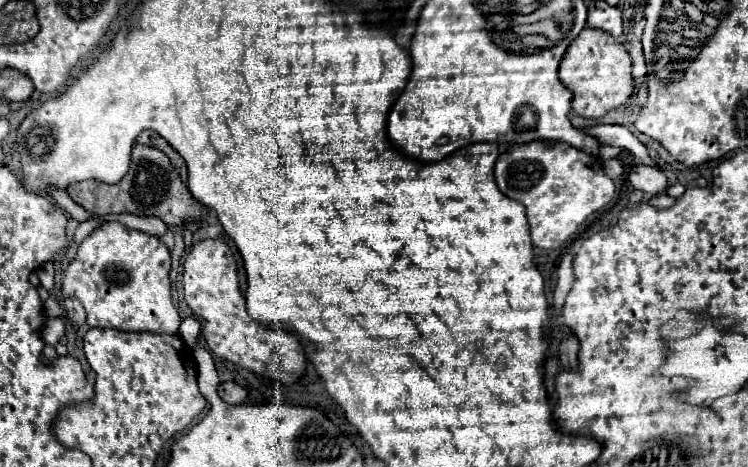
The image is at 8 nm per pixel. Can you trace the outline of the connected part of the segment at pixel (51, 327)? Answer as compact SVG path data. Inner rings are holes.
M46 318L44 328L42 328L42 340L48 346L56 346L60 338L64 336L64 322L60 318Z

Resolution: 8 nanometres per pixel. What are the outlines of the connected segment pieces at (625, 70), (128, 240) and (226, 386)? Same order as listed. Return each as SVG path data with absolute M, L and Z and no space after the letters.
M584 28L574 38L560 62L558 76L560 82L574 94L572 110L584 118L604 116L608 110L626 104L634 92L630 54L614 36L596 28Z
M106 222L98 226L84 242L78 246L76 258L68 264L62 284L60 298L78 300L88 318L90 328L118 328L124 332L152 332L152 334L178 334L180 318L170 298L170 266L172 258L166 244L152 234L132 230L120 222Z
M222 382L218 386L218 394L226 404L242 404L246 398L246 390L234 382Z

